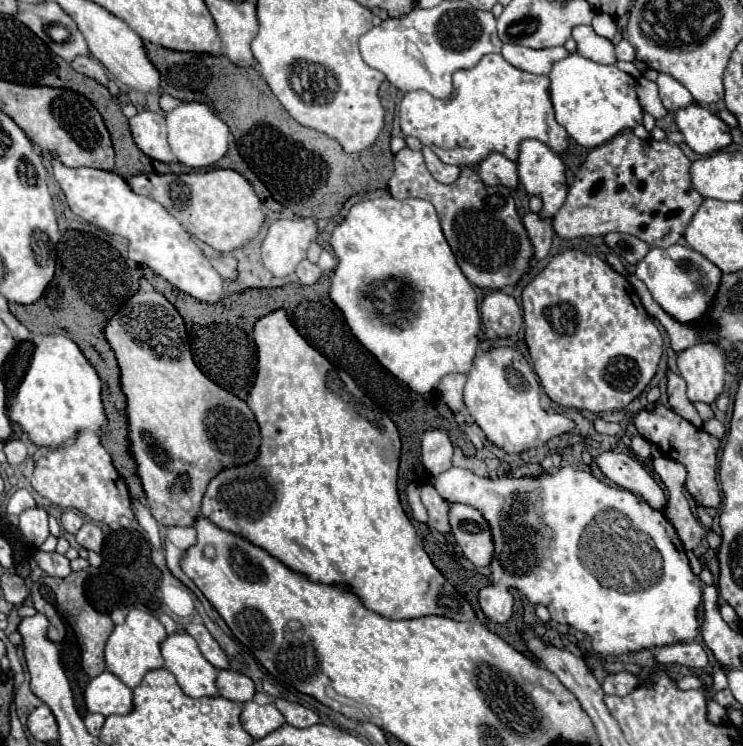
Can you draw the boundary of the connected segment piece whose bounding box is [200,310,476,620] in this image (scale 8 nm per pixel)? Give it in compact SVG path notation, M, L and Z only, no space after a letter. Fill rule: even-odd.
M284 310L270 312L268 316L264 316L256 322L254 344L258 348L258 370L256 370L256 380L254 380L254 386L252 386L246 402L252 408L252 412L256 416L256 422L260 426L260 432L262 432L260 454L252 464L238 466L238 468L226 468L216 478L212 478L208 488L206 488L200 514L204 518L208 518L210 522L214 522L218 528L228 530L228 532L256 544L258 548L266 550L270 556L280 560L284 566L288 566L290 570L306 576L312 582L332 584L332 586L340 586L340 584L350 586L350 592L356 598L360 598L360 602L368 610L372 610L372 612L376 612L384 618L410 620L410 618L422 618L422 616L436 614L436 616L446 616L446 618L452 618L452 620L474 620L476 614L474 614L470 602L432 564L426 550L418 542L416 528L412 526L412 522L408 520L408 516L404 514L404 510L400 506L398 484L396 484L398 482L398 458L400 458L400 434L398 434L394 422L378 406L370 406L374 402L368 402L366 394L356 386L356 382L344 370L336 370L318 350L314 350L296 332L296 328L286 318Z

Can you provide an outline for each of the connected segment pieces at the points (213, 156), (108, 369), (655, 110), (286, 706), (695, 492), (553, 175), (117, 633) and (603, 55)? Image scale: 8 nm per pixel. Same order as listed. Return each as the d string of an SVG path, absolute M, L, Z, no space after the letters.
M200 102L180 104L170 114L166 114L166 124L168 124L168 144L172 148L172 154L178 158L180 164L188 168L208 168L216 164L228 150L230 130L206 104Z
M68 230L58 244L56 276L48 286L48 292L30 306L10 304L12 314L36 334L64 334L74 340L90 364L102 378L102 400L108 416L108 430L102 432L102 442L112 456L112 462L120 476L126 480L130 496L142 502L142 484L136 474L136 462L128 452L128 414L124 412L124 392L120 392L120 368L116 356L104 338L104 324L118 312L120 304L138 290L138 272L130 270L116 248L88 232Z
M644 76L638 80L638 100L640 100L640 106L644 108L644 112L652 114L656 120L664 118L666 116L666 108L662 106L660 102L660 96L658 96L658 88L654 82L646 80Z
M276 698L274 700L274 706L282 712L282 716L286 718L288 724L296 726L296 728L306 728L306 726L312 726L312 724L318 724L320 718L316 712L312 712L298 703L289 702L284 698Z
M658 404L654 412L648 412L648 410L638 412L634 416L634 426L648 442L656 444L662 450L664 456L668 456L668 458L672 458L672 460L686 466L686 470L688 470L686 488L688 488L688 492L692 494L692 498L696 502L700 502L706 508L718 508L718 504L721 503L720 489L717 482L720 442L712 434L696 428L694 424L690 424L688 420L684 420L682 416L678 416L670 408L664 408L662 404Z
M524 140L520 144L520 158L518 158L518 174L520 174L520 182L526 188L526 192L530 196L538 196L542 198L542 210L538 212L538 216L542 220L552 218L566 200L566 192L568 192L568 184L566 184L566 170L564 170L564 162L560 160L560 156L556 152L552 152L546 144L538 142L538 140Z
M132 608L126 616L126 622L120 626L114 626L106 648L104 648L104 660L106 668L116 674L128 688L136 688L146 672L162 668L164 658L160 654L160 642L166 638L164 626L154 618L152 613L145 609Z
M576 26L572 32L572 38L578 44L576 52L580 56L598 64L616 64L614 44L608 38L598 36L592 26Z

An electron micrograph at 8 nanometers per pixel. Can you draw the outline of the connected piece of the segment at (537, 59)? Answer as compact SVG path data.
M504 44L502 46L502 56L516 68L530 72L530 74L548 74L552 70L552 64L566 58L570 52L564 46L556 48L544 48L544 50L534 50L518 44Z

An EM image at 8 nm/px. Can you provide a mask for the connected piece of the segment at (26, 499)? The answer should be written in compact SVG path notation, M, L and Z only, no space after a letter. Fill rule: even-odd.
M18 488L18 490L12 494L12 498L8 500L6 510L8 510L8 514L20 514L22 510L32 508L32 506L36 506L32 494L30 494L26 488Z

